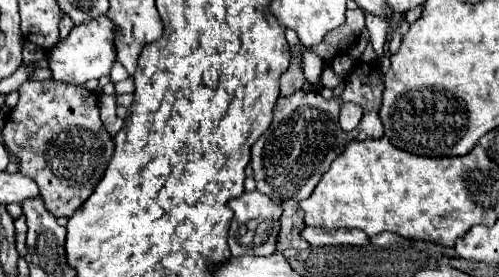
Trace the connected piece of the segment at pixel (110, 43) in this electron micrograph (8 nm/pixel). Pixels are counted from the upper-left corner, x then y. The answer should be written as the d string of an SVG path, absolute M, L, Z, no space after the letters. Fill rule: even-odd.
M106 16L92 18L80 26L74 26L64 40L58 40L54 48L48 50L48 68L52 80L58 84L86 84L88 80L98 80L110 74L114 64L116 46L114 46L114 26Z

